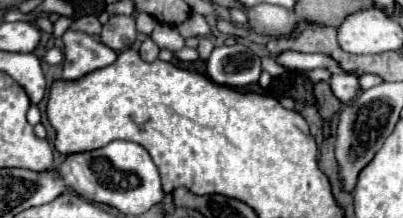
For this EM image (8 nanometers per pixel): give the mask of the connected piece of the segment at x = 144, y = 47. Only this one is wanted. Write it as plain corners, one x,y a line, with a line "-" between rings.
145,39
145,41
141,43
139,53
141,53
141,57
143,57
145,61
155,61
155,59
157,59
157,53
159,53
159,47
157,47
157,43
155,43
153,39

